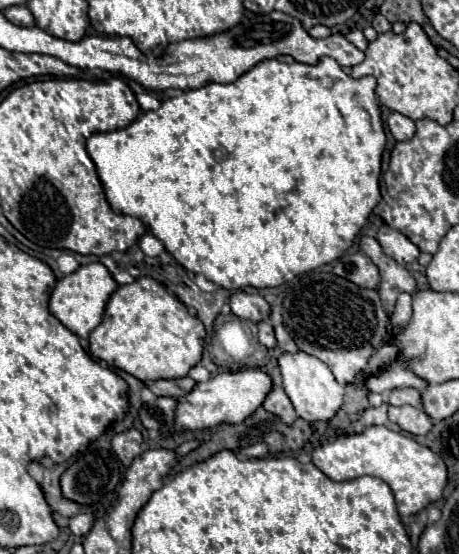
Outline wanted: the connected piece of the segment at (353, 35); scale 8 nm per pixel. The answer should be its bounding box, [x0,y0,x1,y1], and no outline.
[346,29,368,51]

